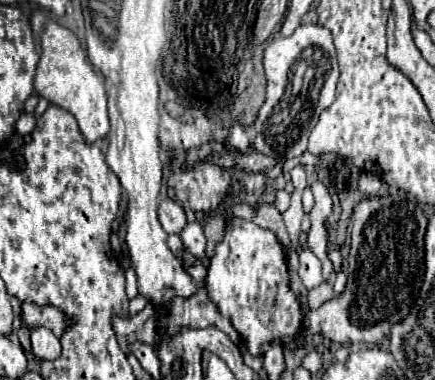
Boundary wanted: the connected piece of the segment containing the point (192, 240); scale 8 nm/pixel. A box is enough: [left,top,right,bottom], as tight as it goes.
[181,223,209,263]

